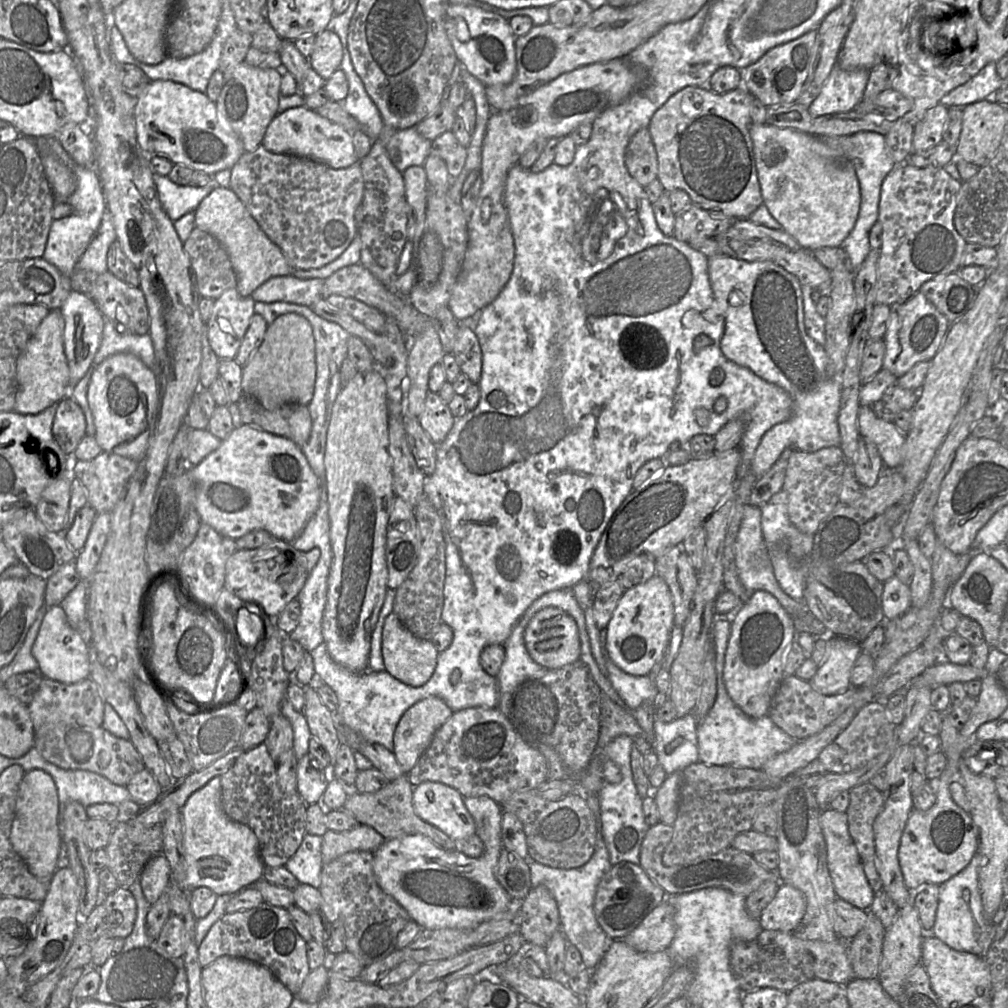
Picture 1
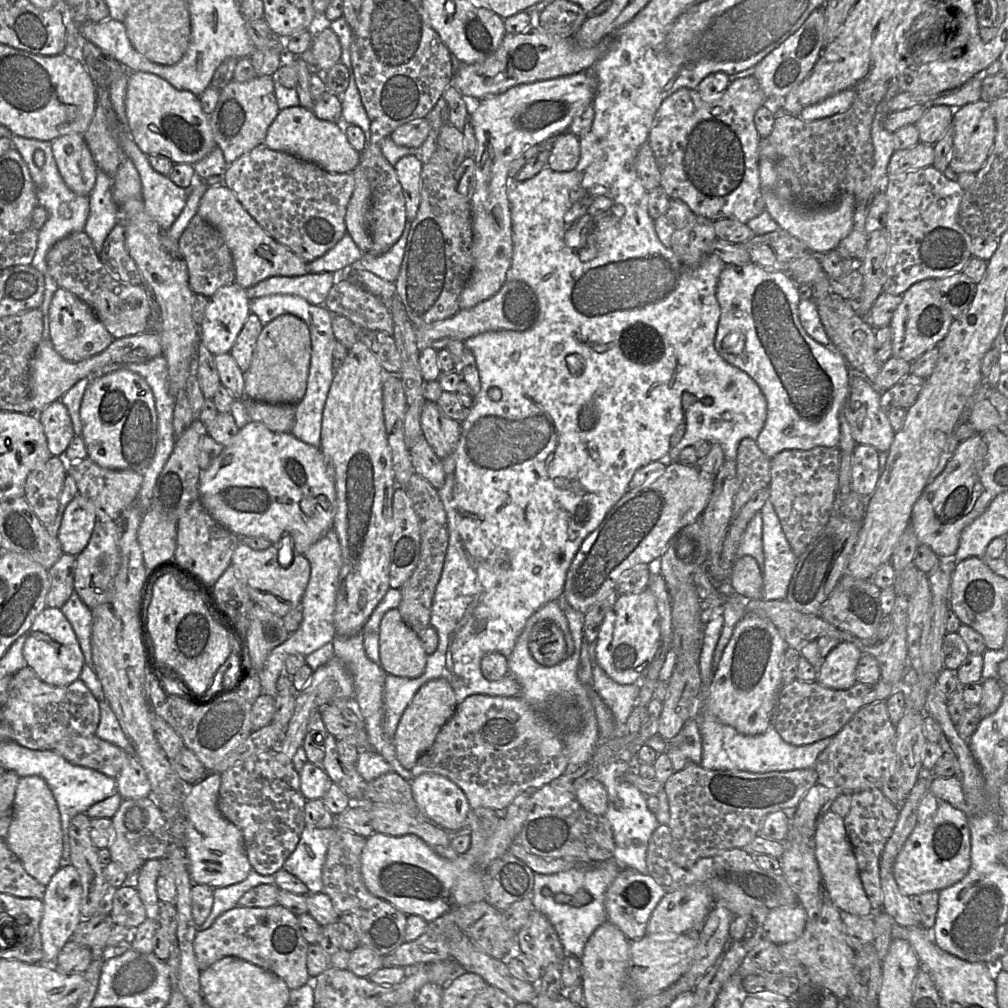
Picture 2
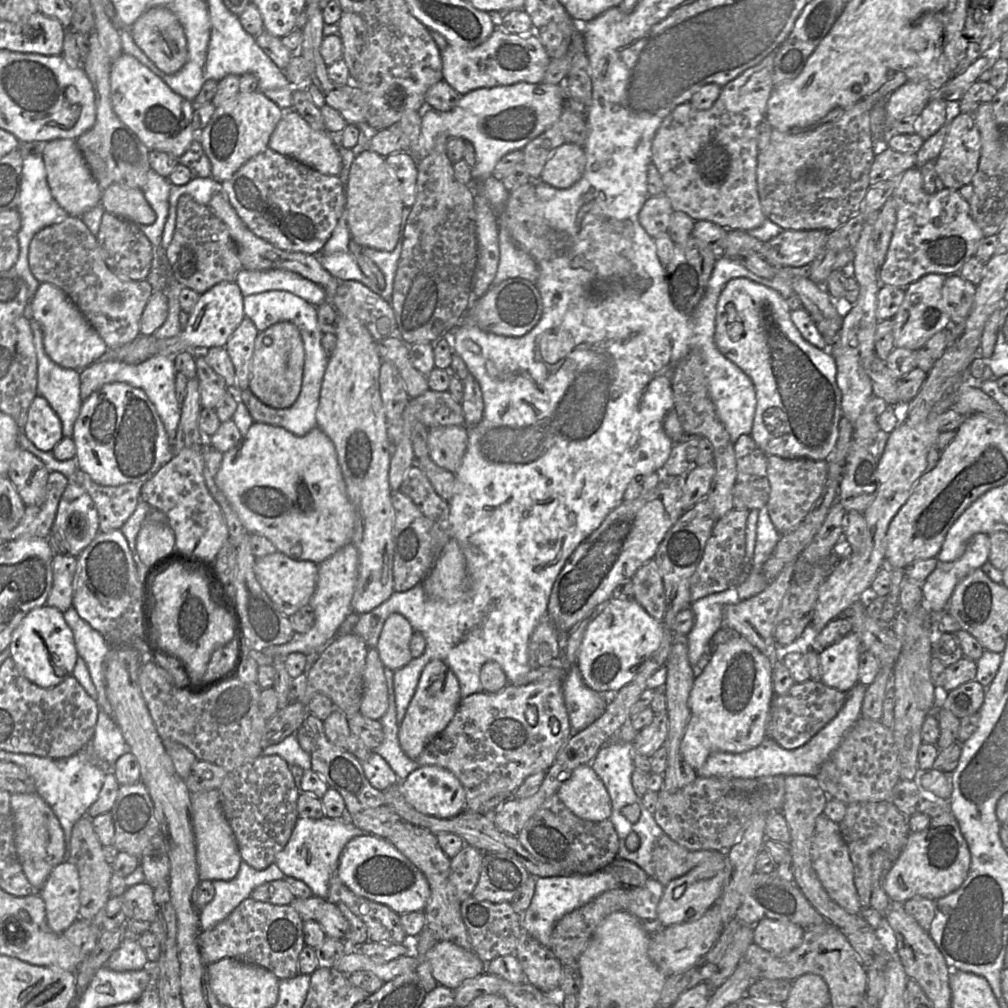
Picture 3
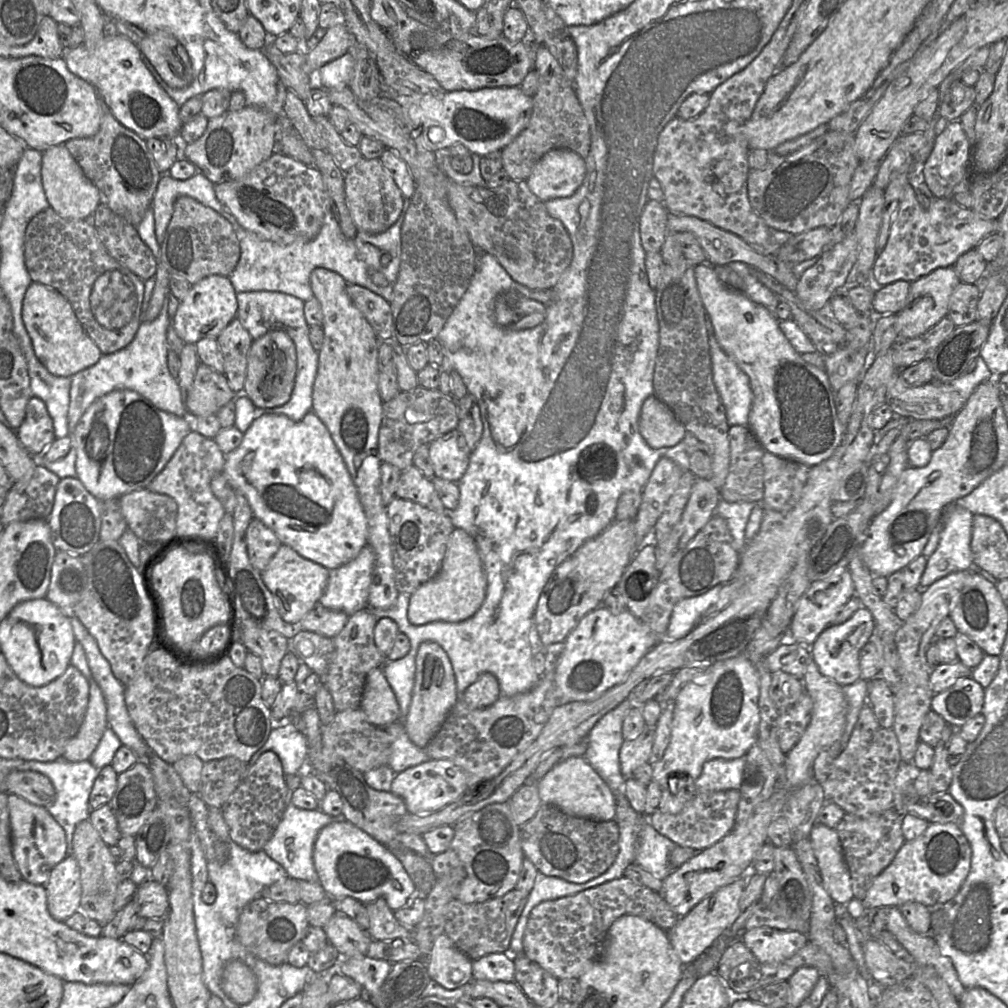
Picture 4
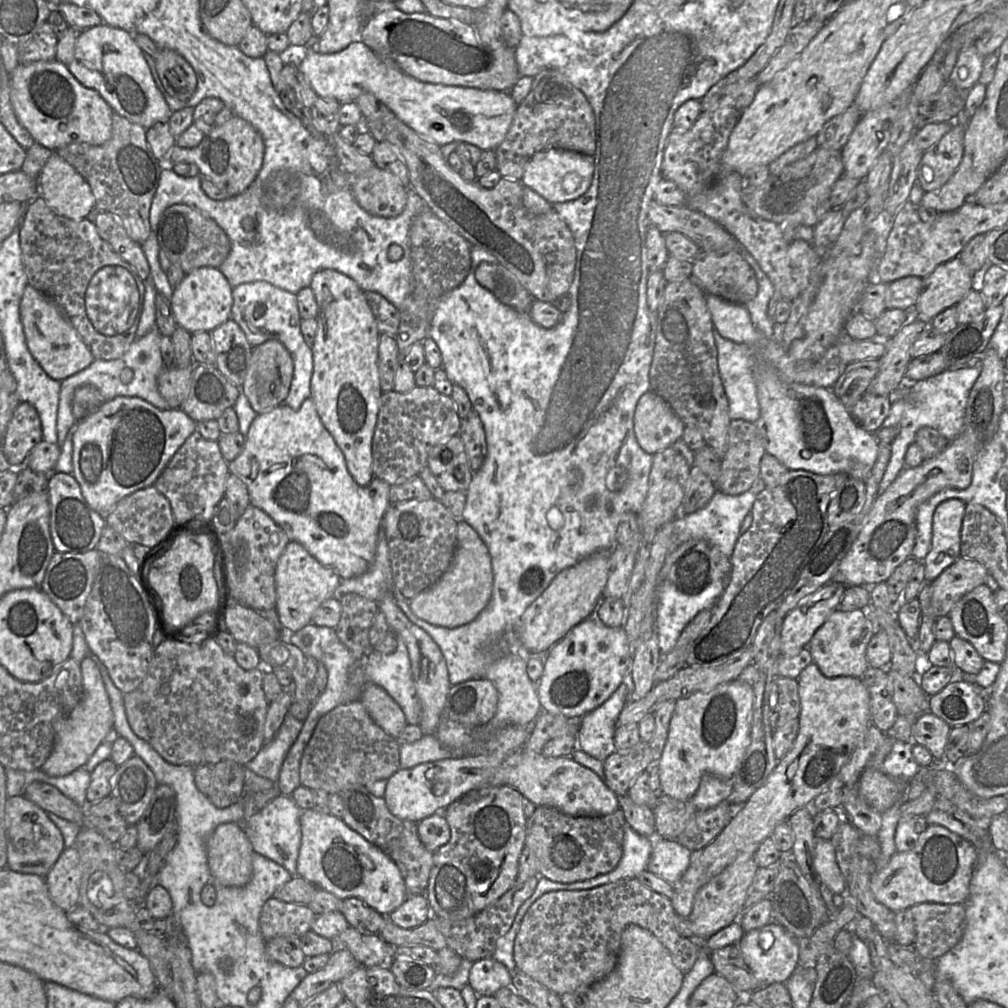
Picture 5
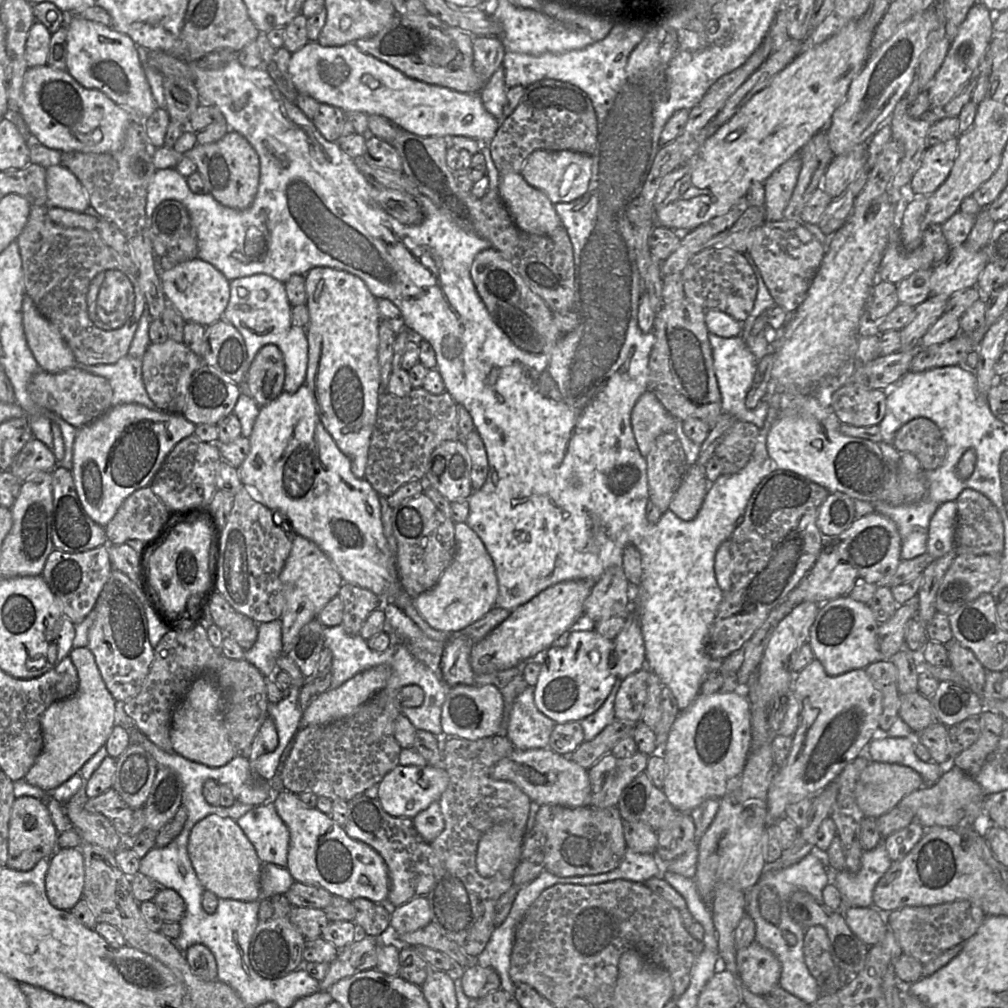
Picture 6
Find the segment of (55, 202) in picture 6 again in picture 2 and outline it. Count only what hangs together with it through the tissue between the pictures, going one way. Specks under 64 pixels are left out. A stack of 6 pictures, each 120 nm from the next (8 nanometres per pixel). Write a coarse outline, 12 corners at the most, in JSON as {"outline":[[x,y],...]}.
{"outline":[[83,134],[51,142],[65,184],[89,196],[98,168]]}

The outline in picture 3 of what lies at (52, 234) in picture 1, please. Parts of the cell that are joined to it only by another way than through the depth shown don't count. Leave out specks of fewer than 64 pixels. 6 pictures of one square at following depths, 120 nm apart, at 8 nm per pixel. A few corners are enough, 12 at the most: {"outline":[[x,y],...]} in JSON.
{"outline":[[47,142],[21,143],[16,210],[19,255],[13,269],[29,303],[40,282],[29,245],[42,228],[68,214],[52,197],[43,160]]}

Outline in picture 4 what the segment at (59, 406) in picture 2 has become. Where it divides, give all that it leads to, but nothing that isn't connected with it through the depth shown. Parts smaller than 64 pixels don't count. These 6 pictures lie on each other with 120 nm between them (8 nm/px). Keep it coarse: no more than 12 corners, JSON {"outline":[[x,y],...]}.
{"outline":[[31,397],[15,431],[30,454],[43,454],[56,439],[43,400]]}

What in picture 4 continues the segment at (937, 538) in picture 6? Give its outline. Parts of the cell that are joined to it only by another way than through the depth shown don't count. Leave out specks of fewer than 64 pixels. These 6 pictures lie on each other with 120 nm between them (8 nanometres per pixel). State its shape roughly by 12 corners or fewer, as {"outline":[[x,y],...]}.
{"outline":[[956,504],[943,516],[920,590],[975,570],[973,514]]}

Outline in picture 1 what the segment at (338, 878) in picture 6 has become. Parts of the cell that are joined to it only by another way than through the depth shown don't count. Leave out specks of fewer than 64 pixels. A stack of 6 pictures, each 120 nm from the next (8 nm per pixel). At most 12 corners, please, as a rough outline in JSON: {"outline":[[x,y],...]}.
{"outline":[[463,797],[478,858],[388,839],[373,872],[422,929],[471,930],[517,905],[495,877],[503,810]]}

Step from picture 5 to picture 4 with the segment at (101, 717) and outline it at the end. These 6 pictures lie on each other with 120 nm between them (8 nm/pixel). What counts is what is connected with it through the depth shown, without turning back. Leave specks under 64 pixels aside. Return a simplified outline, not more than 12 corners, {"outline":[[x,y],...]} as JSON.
{"outline":[[92,677],[83,723],[62,754],[89,760],[108,727],[107,706]]}

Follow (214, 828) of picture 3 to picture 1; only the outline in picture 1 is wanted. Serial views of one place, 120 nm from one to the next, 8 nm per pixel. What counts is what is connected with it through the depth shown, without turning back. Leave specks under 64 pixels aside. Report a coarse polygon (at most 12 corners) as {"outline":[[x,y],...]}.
{"outline":[[221,776],[181,808],[183,889],[263,878],[257,836],[223,810]]}

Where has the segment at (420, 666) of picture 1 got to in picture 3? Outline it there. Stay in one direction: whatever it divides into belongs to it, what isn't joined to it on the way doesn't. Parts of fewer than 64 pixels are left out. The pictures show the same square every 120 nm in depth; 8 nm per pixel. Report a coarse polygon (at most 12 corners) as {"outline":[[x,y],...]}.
{"outline":[[399,613],[385,620],[376,646],[395,671],[413,659],[414,632]]}

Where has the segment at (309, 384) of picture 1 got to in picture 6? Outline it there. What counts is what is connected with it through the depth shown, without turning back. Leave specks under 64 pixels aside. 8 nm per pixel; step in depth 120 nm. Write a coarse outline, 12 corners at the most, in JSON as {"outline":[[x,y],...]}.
{"outline":[[263,346],[246,376],[250,397],[263,407],[283,391],[285,363]]}

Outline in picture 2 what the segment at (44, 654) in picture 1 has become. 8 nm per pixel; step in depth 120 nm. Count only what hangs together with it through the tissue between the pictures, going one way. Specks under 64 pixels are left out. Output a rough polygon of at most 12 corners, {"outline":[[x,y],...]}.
{"outline":[[46,607],[23,646],[45,683],[79,679],[84,656],[60,608]]}

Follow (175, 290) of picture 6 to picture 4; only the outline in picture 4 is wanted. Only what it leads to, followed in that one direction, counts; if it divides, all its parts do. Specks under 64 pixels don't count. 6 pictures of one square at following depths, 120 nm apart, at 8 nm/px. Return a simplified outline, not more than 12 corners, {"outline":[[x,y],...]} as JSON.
{"outline":[[210,275],[180,301],[184,343],[217,338],[237,316],[227,276]]}

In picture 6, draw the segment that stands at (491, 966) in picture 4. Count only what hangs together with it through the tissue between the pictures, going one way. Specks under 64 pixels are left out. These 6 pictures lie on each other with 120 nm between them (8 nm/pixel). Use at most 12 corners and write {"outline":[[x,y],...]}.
{"outline":[[472,964],[462,974],[467,997],[477,1000],[500,988],[498,973]]}

